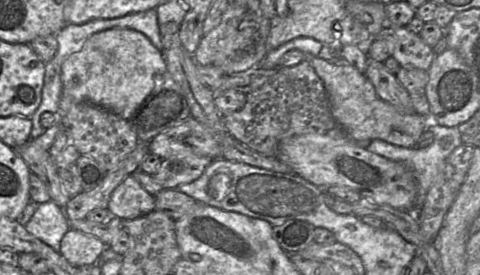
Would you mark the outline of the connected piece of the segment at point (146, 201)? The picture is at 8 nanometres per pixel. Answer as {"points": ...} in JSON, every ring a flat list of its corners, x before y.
{"points":[[128,176,113,191,107,209,121,220,136,219,155,210,155,199,134,176]]}

